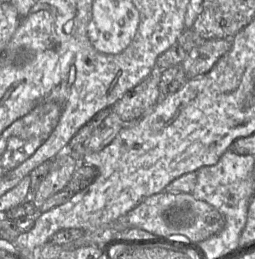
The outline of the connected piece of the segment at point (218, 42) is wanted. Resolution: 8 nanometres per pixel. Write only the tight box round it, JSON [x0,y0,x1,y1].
[181,39,231,79]

